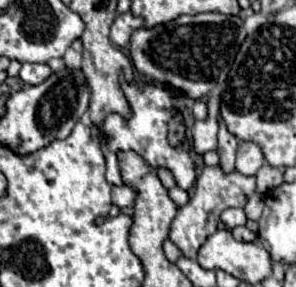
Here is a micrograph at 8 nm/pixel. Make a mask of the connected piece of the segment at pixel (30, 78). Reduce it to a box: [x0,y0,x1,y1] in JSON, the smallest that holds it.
[20,63,52,85]

